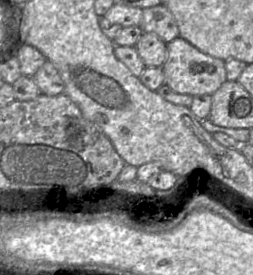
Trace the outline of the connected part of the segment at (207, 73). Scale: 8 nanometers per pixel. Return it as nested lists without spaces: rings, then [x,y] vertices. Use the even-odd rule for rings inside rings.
[[[180,36],[166,43],[167,57],[161,67],[164,83],[175,93],[191,96],[212,95],[227,80],[225,61],[207,55]]]

